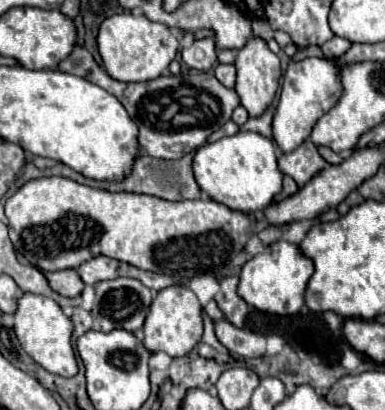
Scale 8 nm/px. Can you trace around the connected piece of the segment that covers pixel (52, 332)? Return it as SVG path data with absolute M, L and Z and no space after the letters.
M24 293L18 301L18 311L16 311L16 337L20 339L24 351L44 369L50 373L62 375L62 377L74 377L78 373L78 361L74 355L72 347L72 333L74 333L74 323L70 317L64 315L60 305L44 295L34 295L34 293Z

